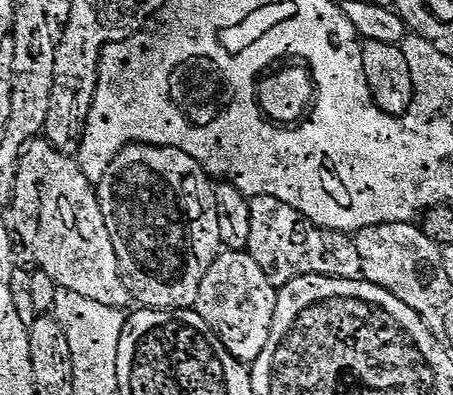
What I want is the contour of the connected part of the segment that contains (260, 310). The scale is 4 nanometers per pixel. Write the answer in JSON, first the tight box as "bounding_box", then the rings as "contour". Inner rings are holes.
{"bounding_box":[196,250,278,364],"contour":[[[229,250],[219,254],[212,268],[208,268],[208,276],[204,276],[200,284],[196,309],[235,360],[252,364],[260,352],[264,352],[264,344],[268,344],[278,290],[268,280],[268,276],[264,276],[260,264],[256,264],[251,254]]]}

